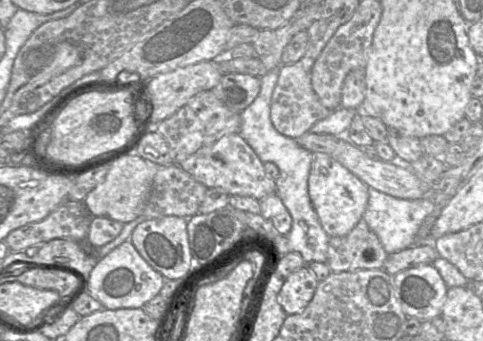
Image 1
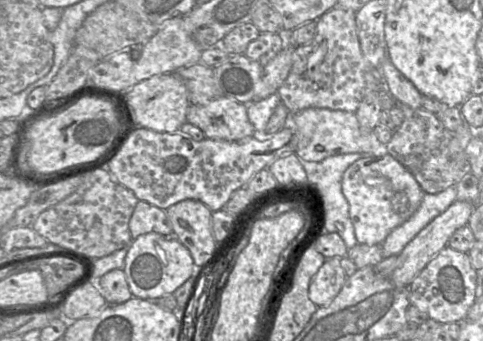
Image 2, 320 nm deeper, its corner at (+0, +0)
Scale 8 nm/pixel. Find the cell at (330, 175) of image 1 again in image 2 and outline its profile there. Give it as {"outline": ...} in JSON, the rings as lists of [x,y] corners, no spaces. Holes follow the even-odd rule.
{"outline":[[[390,154],[365,156],[352,163],[342,177],[342,192],[349,204],[349,216],[359,244],[381,245],[387,235],[405,222],[419,207],[424,191],[414,176]]]}

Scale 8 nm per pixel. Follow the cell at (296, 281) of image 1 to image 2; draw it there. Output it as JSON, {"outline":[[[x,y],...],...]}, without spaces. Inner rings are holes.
{"outline":[[[327,258],[309,285],[309,298],[318,307],[328,305],[340,292],[346,279],[340,258]]]}

